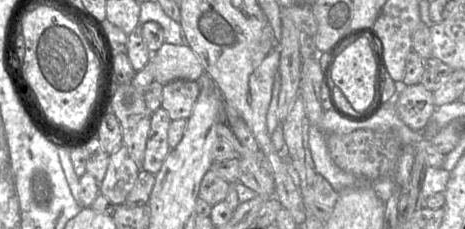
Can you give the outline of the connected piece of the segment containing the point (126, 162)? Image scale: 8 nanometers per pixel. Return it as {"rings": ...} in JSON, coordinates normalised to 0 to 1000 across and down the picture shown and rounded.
{"rings":[[[262,629],[234,677],[234,716],[213,847],[226,856],[245,895],[258,900],[288,817],[303,725],[282,690],[273,642]]]}

